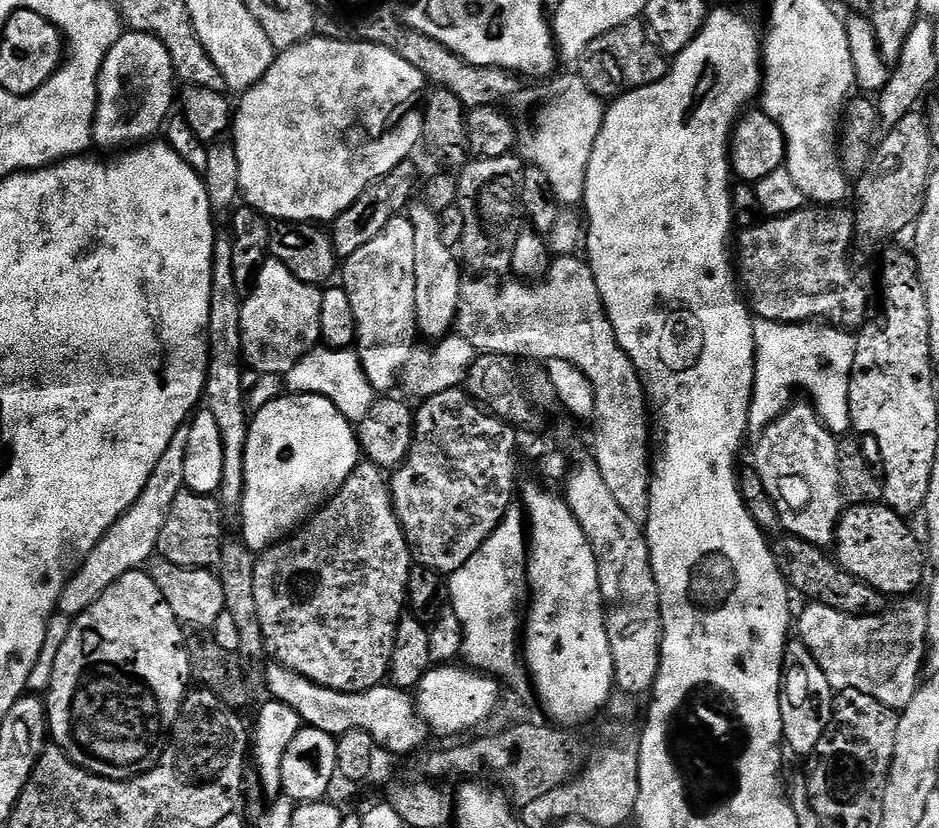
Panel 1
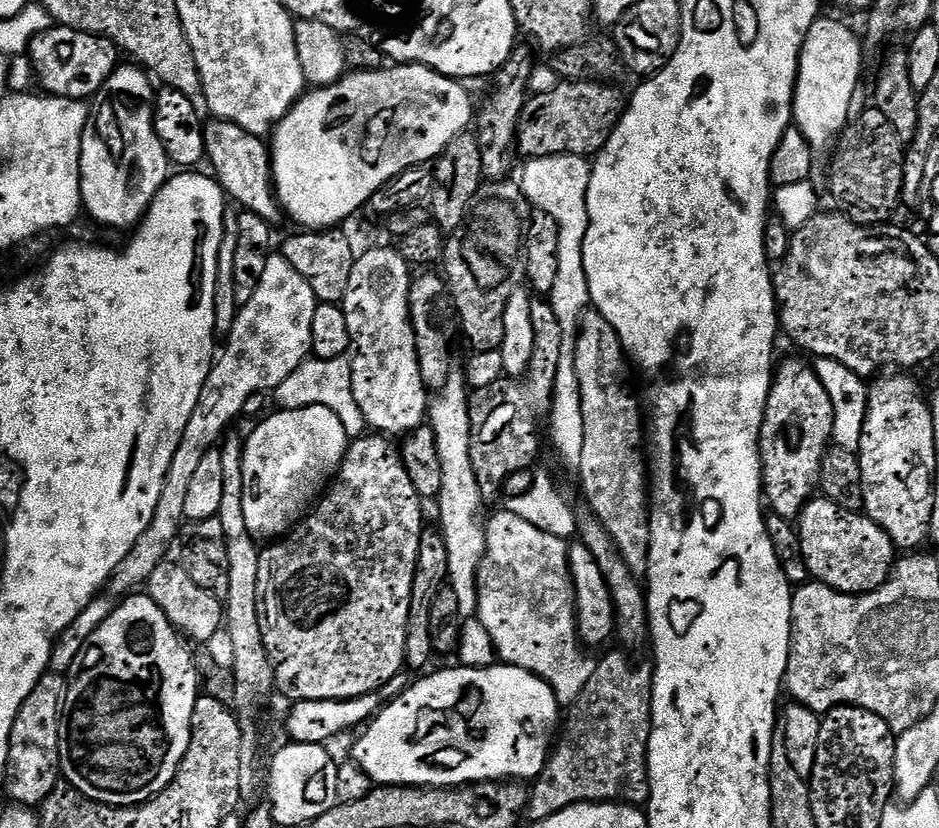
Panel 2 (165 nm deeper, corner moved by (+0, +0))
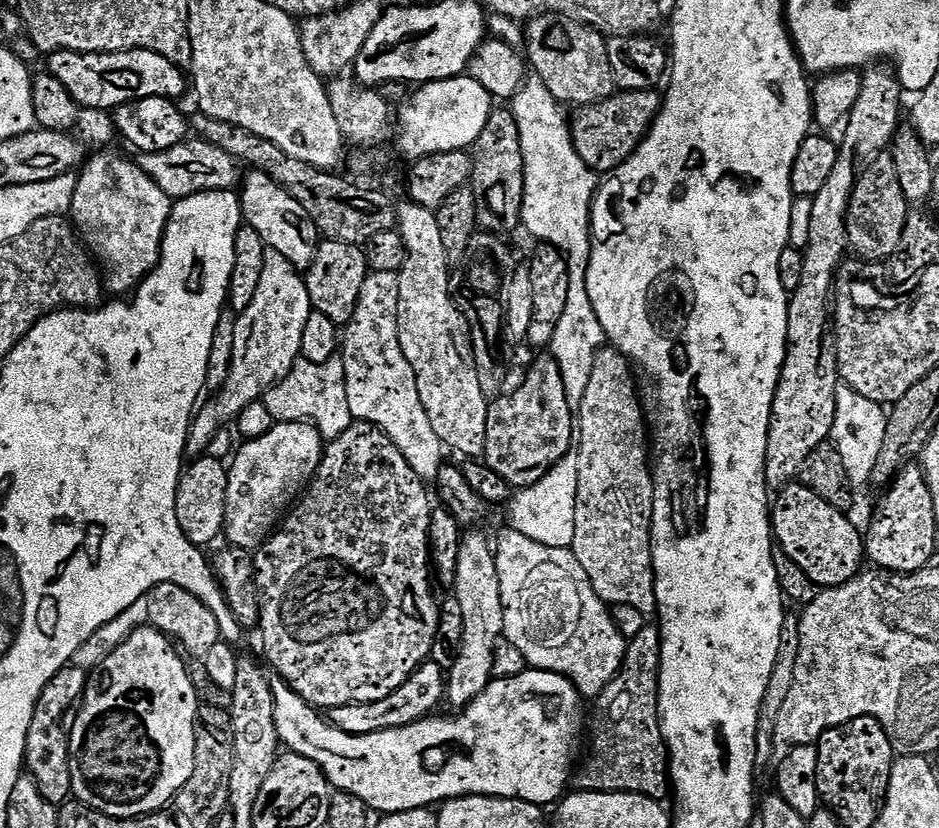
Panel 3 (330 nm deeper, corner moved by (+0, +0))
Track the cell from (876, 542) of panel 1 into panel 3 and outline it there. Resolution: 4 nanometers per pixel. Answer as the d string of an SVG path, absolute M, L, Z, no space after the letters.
M793 482L777 491L770 504L772 535L779 551L788 556L821 589L837 588L853 580L861 571L860 563L866 560L866 540L847 520L841 509L822 502L818 494Z

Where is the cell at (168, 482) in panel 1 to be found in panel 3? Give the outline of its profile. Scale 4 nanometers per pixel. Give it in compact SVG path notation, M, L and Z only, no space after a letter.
M265 248L264 265L262 266L262 279L258 281L258 290L254 293L254 299L246 310L242 310L236 316L234 326L234 358L230 366L230 374L226 382L215 393L213 400L205 399L199 405L198 411L193 415L192 425L188 431L187 455L199 458L207 453L208 447L216 435L223 433L233 422L236 422L242 410L251 403L259 401L264 393L269 392L282 378L290 374L290 370L301 359L300 347L302 346L302 330L306 330L306 318L314 311L310 302L308 287L303 275L291 264L278 254L278 250Z

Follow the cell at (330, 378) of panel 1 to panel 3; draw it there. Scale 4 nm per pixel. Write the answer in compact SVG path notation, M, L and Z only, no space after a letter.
M339 355L321 364L303 358L297 360L290 374L264 393L262 401L276 422L310 423L318 429L325 441L337 440L354 423L350 414L350 398L346 398L346 370Z

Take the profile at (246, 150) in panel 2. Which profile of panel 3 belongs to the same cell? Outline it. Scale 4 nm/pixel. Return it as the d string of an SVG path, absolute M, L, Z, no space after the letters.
M249 171L239 185L238 195L243 223L262 234L265 248L278 250L278 254L297 270L307 270L322 243L320 231L310 214L306 214L306 210L302 210L302 206L298 206L298 202L294 202L294 198L290 198L290 194L286 194L286 190L265 172Z

